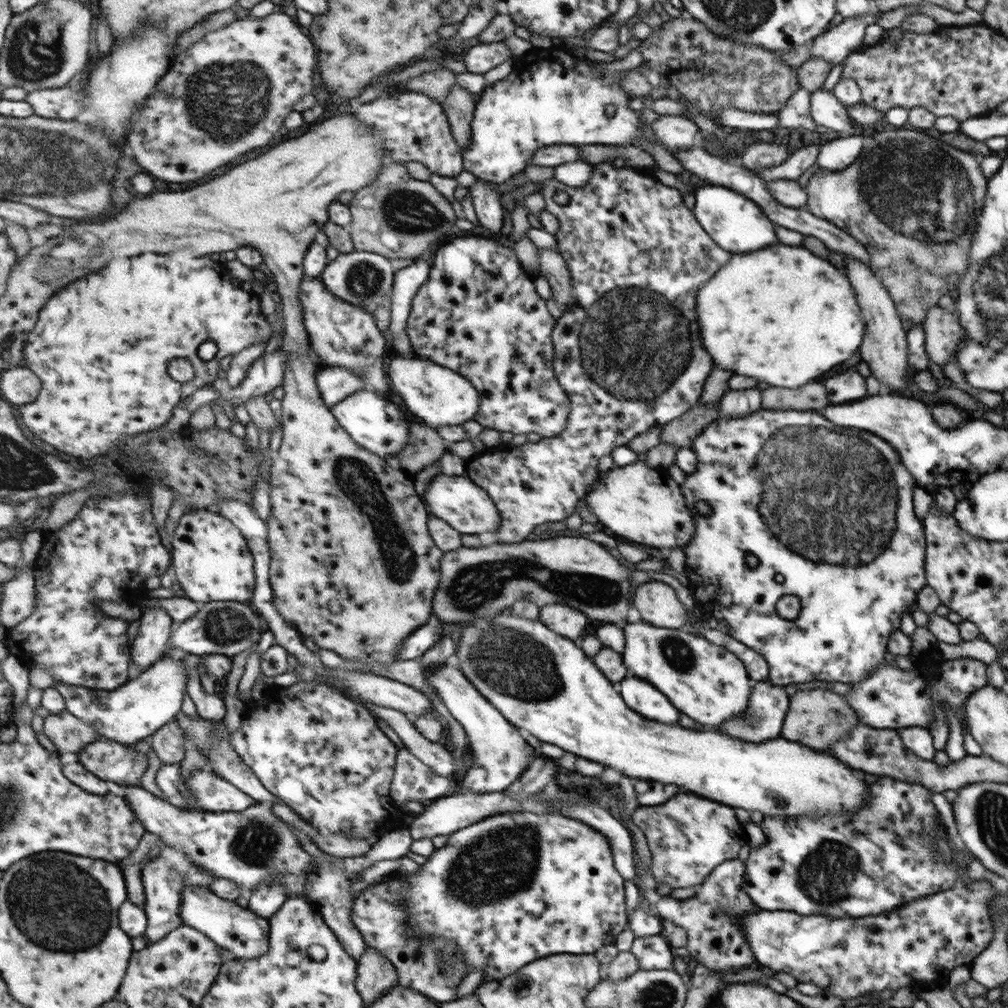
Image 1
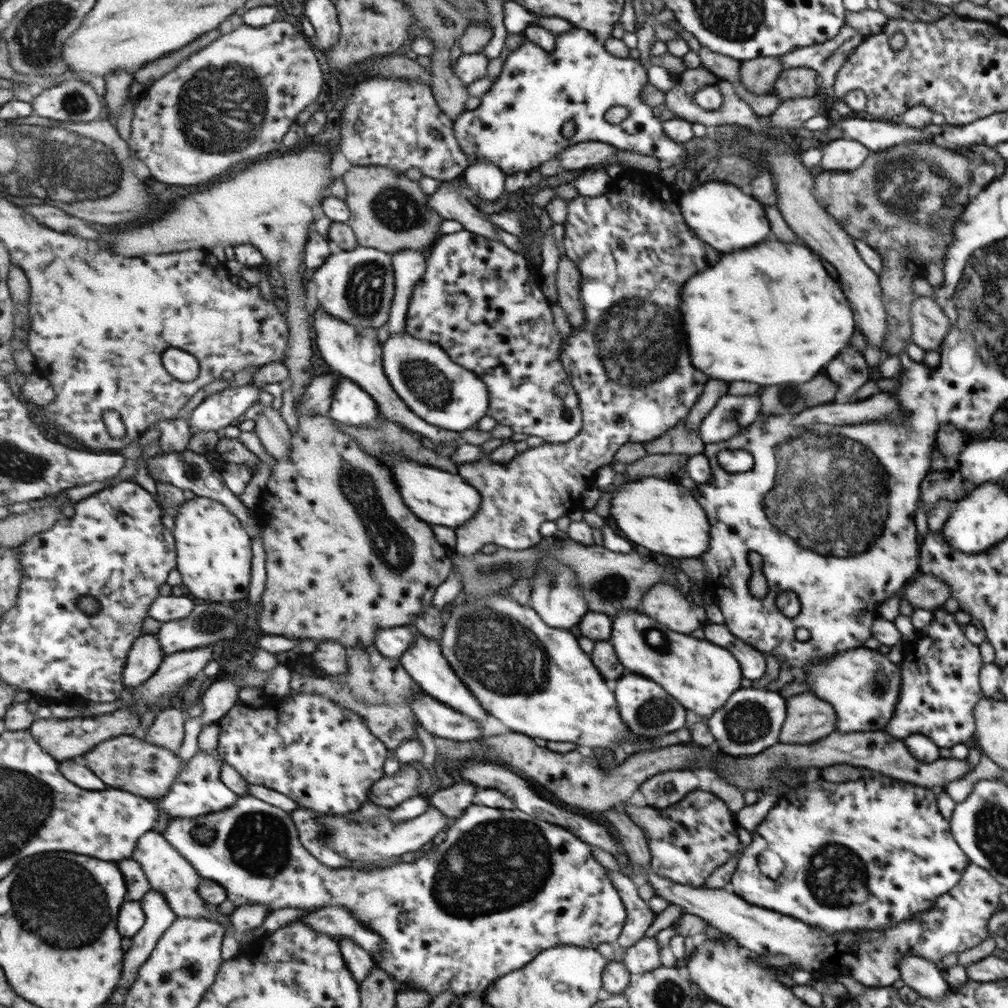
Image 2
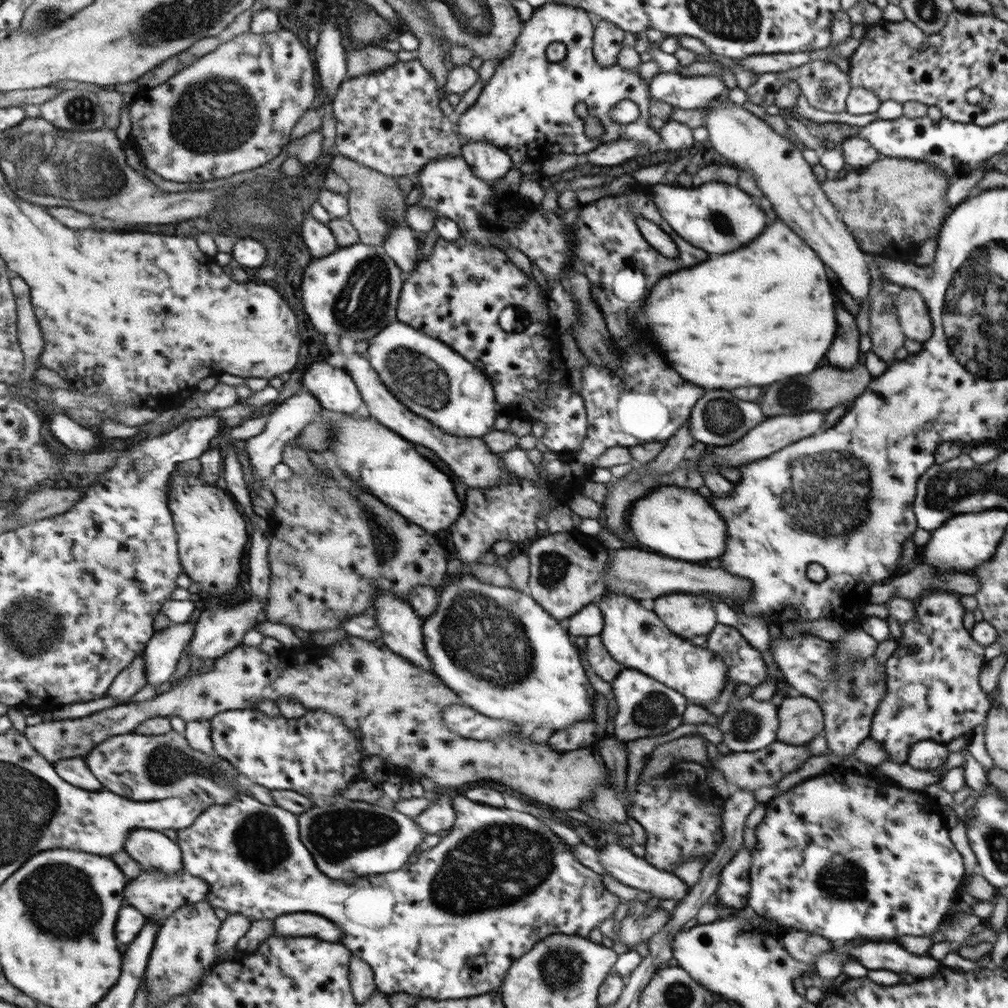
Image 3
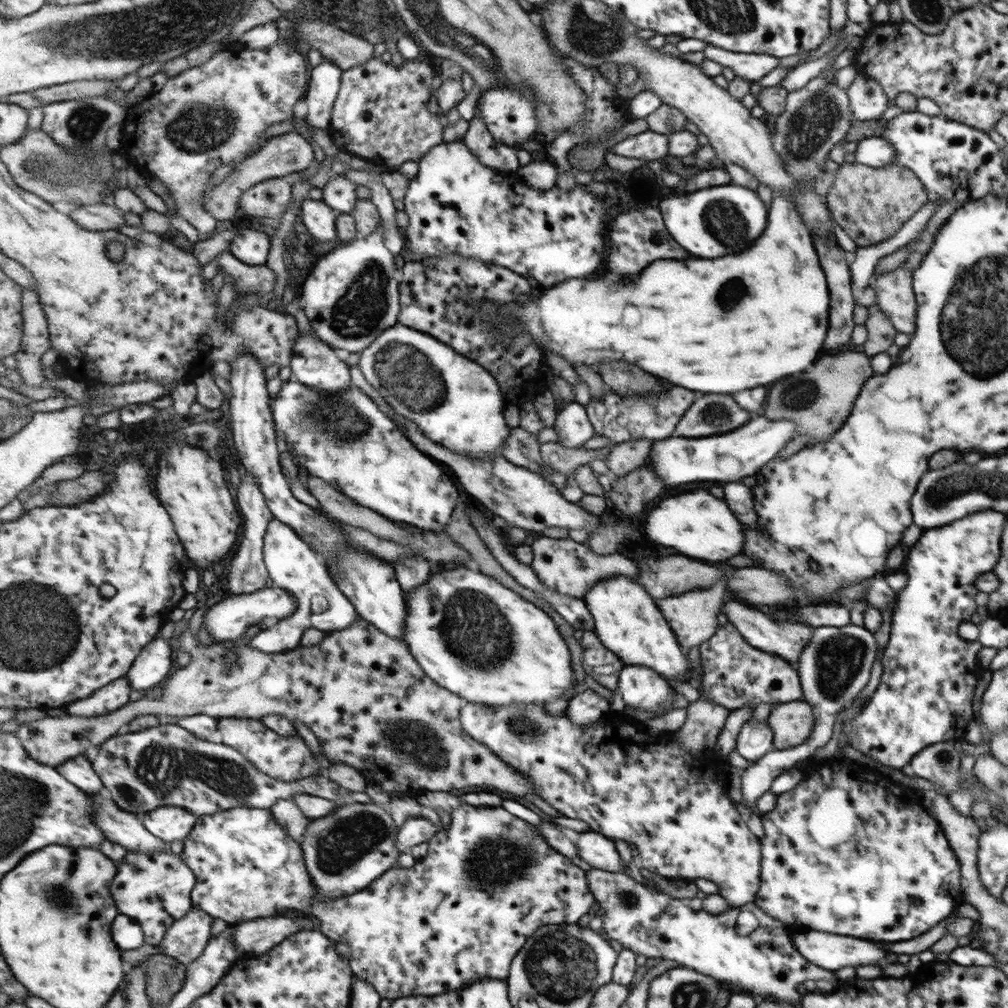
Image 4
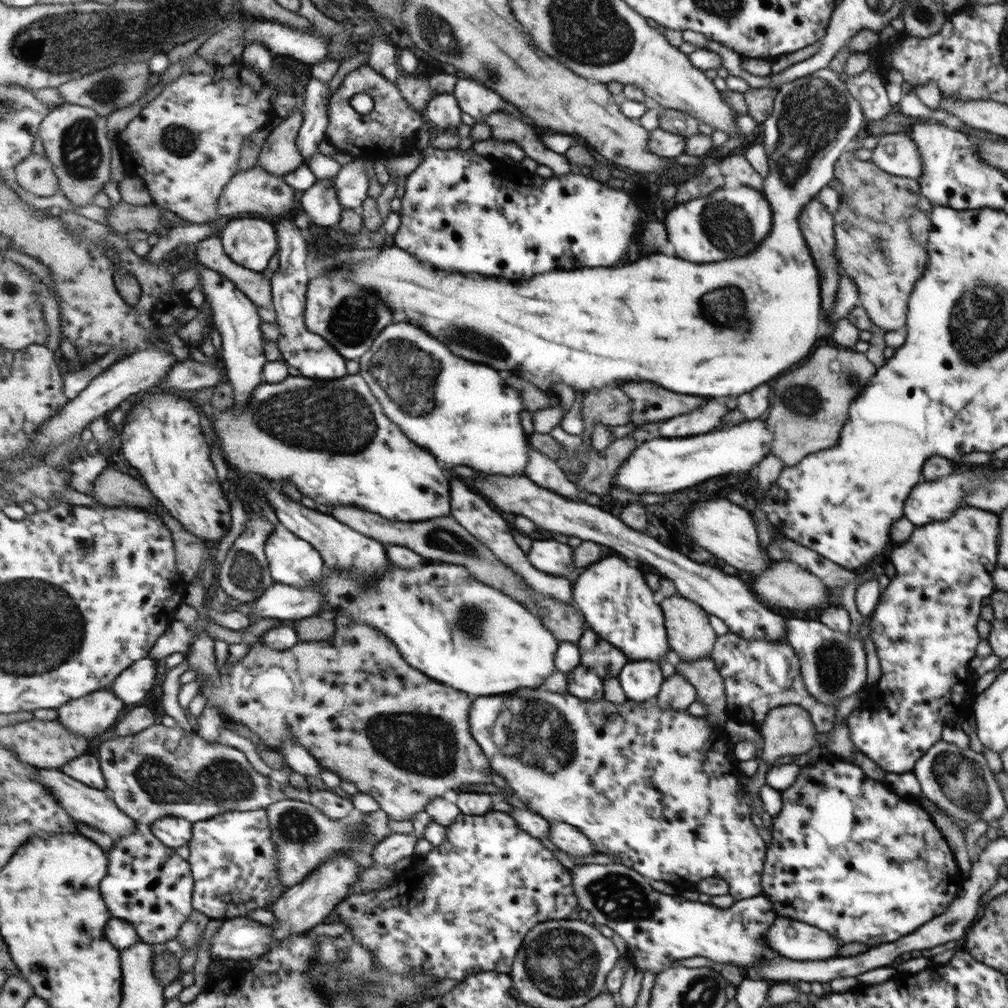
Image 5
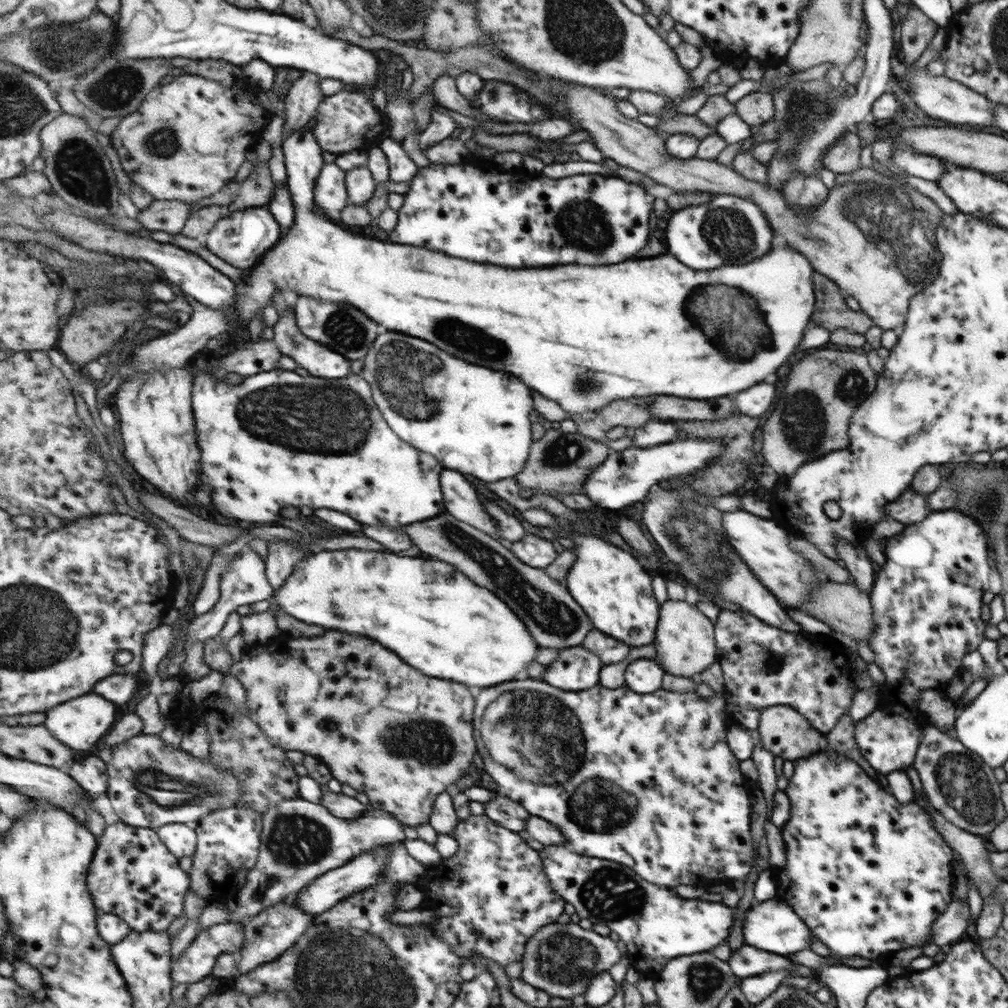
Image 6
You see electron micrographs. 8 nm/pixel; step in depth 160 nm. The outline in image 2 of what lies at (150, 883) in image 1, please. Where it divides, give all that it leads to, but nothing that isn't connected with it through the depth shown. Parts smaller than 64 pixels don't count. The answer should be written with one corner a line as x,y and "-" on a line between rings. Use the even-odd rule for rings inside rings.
152,888
140,904
146,913
146,923
132,938
132,946
126,951
122,981
111,998
113,1005
124,1004
126,990
139,978
139,968
150,959
155,947
158,946
158,940
162,939
178,919
178,914
171,910
161,891

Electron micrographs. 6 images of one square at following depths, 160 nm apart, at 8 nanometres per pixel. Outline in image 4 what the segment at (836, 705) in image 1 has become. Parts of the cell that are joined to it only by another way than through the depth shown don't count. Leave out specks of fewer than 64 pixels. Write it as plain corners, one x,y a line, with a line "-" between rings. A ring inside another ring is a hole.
791,701
790,703
781,703
771,707
767,716
768,727
772,730
773,749
792,749
805,742
810,736
811,730
815,723
813,708
806,701

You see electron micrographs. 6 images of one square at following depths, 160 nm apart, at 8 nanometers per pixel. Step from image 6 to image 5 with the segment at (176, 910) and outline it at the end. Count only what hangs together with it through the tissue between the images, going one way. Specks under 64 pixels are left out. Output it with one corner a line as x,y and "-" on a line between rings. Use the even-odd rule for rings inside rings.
142,827
137,832
125,834
116,840
115,847
106,853
109,858
109,869
100,889
111,914
129,921
137,929
141,940
147,944
165,943
178,936
181,927
194,912
194,874
189,860
181,858
173,848
163,844
150,828

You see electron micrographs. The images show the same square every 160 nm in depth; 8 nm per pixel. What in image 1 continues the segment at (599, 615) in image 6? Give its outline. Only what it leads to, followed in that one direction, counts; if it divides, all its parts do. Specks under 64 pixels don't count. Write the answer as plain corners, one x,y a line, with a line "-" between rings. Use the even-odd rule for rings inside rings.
638,621
637,623
625,623
622,626
625,645
622,660
627,670
633,672
632,676
647,681
664,693
672,705
680,713
692,718
697,724
707,726
712,730
717,728
730,716
742,716
741,712
747,708
749,700
749,676
743,670
745,666
737,660
729,649
710,644
706,638
698,634
687,634
681,630
667,630
667,628
653,628
649,623

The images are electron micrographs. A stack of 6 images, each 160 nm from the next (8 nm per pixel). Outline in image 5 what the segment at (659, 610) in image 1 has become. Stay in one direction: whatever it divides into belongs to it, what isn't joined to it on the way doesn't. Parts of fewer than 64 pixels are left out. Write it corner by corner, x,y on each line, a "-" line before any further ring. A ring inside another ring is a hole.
678,594
662,598
660,604
663,616
665,617
667,646
670,648
670,657
672,660
690,661
707,658
715,634
707,622
707,612
693,601
684,599

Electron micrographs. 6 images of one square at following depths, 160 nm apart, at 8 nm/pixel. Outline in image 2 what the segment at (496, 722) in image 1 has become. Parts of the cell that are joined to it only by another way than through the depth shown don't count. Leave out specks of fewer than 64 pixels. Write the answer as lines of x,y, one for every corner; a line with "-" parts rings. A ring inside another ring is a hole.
420,632
417,641
400,658
400,661
415,679
415,682
418,682
428,695
478,720
478,722
485,722
485,718
489,718
490,714
482,707
481,701
472,693
467,684
456,675
453,667
448,664
439,641
433,641
433,639
425,637
425,634
-
455,782
444,789
433,789
428,794
431,805
441,809
454,822
474,803
479,787
468,782

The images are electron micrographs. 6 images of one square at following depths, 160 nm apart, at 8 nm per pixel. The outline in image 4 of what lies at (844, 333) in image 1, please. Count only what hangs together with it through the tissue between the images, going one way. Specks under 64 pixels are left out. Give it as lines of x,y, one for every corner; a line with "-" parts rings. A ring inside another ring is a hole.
772,192
765,230
749,245
747,252
739,252
737,256
681,262
657,260
633,284
615,286
599,278
583,282
583,278
579,277
579,280
567,280
567,284
545,292
543,286
533,286
533,294
541,292
541,298
531,298
523,304
521,312
515,312
521,318
519,326
525,324
525,328
515,330
533,334
534,343
542,352
551,351
565,356
571,368
575,364
587,364
593,372
597,372
597,364
601,362
623,360
627,364
637,364
647,374
703,394
749,390
787,374
801,372
815,362
821,350
828,325
829,293
823,271
817,264
810,231
802,223
795,205
792,192
-
729,280
739,280
745,294
725,306
721,304
721,296

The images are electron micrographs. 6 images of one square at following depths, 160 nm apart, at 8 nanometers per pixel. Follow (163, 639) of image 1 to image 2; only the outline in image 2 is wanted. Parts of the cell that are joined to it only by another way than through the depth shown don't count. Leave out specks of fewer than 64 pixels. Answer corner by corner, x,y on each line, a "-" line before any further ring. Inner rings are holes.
145,633
131,647
124,671
124,683
127,690
140,687
147,682
162,666
164,650
159,644
157,634

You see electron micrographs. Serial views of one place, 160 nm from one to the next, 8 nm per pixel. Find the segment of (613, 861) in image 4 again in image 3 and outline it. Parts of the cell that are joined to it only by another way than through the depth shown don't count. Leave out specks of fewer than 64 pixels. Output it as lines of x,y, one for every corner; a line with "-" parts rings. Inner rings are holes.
609,840
597,851
601,855
601,867
622,885
648,892
660,900
679,902
688,894
689,887
677,876
653,868
643,858
634,856
629,848
622,848

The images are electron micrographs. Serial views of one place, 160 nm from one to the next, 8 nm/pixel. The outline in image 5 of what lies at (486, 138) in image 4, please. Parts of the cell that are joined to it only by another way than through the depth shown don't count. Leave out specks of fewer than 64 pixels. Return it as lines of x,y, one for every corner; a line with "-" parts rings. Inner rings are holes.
459,74
453,94
457,97
460,107
474,122
485,123
486,118
495,111
516,111
513,103
466,75

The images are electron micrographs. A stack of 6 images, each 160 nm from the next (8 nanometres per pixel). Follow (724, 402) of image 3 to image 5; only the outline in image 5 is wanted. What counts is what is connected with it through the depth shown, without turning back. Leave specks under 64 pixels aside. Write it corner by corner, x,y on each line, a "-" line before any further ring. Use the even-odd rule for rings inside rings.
707,400
705,406
699,410
693,410
691,414
683,414
671,420
665,420
659,424
659,436
661,438
683,438
683,436
695,436
705,434
719,424
723,414
727,412
725,406
721,406
717,400

